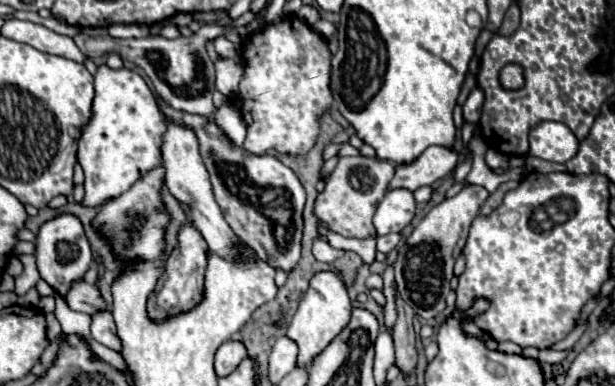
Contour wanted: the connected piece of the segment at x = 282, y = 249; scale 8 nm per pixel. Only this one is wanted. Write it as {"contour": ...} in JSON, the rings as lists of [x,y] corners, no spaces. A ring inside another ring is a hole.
{"contour":[[[161,98],[159,106],[165,112],[165,118],[171,118],[173,122],[187,122],[187,126],[197,132],[201,156],[211,176],[215,202],[219,204],[227,224],[251,250],[255,250],[259,260],[267,262],[271,268],[291,272],[299,262],[303,234],[301,212],[305,204],[305,188],[295,172],[281,164],[275,156],[255,156],[247,154],[243,148],[235,148],[217,128],[217,124],[203,116],[177,112]]]}

